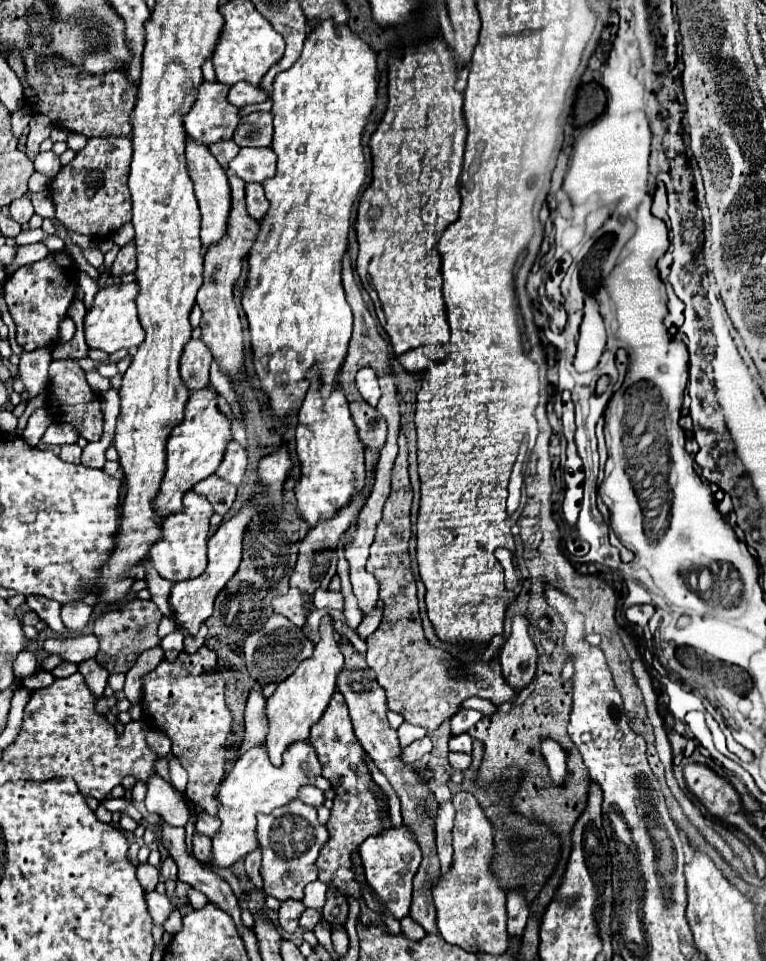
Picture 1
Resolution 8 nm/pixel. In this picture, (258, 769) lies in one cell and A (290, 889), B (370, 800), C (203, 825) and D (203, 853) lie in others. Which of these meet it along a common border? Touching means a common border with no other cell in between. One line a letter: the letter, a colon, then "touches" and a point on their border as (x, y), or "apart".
A: touches (268, 813)
B: touches (320, 763)
C: touches (219, 826)
D: touches (210, 850)

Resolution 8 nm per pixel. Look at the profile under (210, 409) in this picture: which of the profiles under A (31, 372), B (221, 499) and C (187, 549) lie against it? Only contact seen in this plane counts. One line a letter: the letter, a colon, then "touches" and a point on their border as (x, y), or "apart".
A: apart
B: touches (202, 480)
C: touches (178, 511)

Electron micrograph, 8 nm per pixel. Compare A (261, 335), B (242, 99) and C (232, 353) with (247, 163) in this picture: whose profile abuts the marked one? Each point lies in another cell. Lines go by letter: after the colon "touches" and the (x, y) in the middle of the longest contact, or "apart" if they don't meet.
A: touches (275, 165)
B: apart
C: touches (238, 176)

